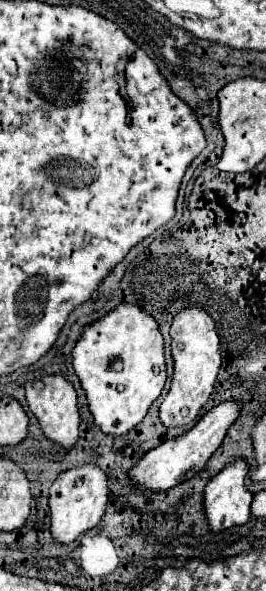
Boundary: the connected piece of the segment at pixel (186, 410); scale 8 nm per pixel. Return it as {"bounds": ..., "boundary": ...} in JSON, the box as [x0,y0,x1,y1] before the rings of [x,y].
{"bounds":[159,305,221,427],"boundary":[[[193,305],[185,307],[171,323],[171,339],[173,339],[171,351],[173,351],[175,371],[173,371],[171,389],[165,401],[161,403],[159,417],[165,427],[179,427],[193,423],[201,407],[213,393],[213,383],[221,367],[221,341],[215,331],[215,323],[207,315],[207,311]]]}

